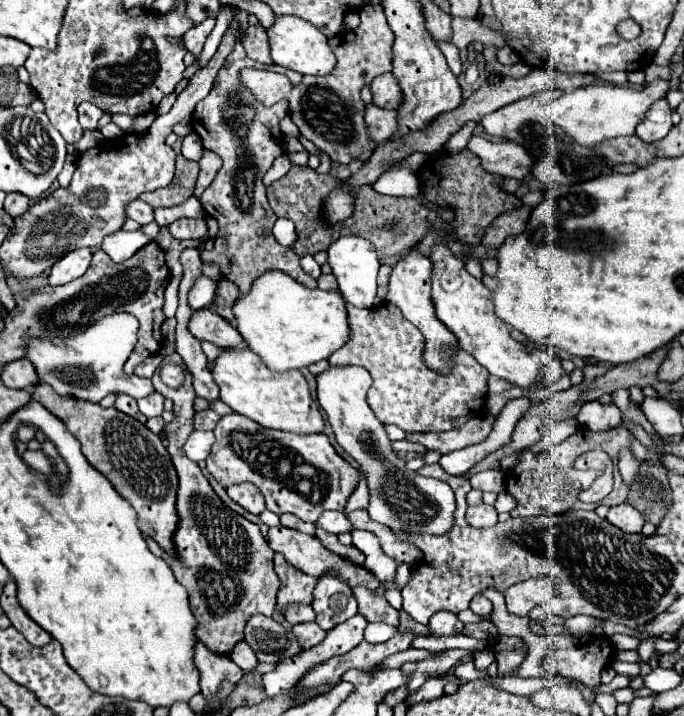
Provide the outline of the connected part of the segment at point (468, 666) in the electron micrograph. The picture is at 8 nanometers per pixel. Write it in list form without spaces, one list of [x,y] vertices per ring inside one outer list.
[[[465,661],[465,663],[459,663],[453,673],[465,683],[465,681],[475,681],[475,679],[485,679],[487,677],[487,671],[477,671],[473,661]]]

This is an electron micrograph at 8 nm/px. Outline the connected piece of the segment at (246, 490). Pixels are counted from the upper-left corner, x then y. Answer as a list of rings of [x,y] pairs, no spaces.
[[[243,483],[243,485],[233,485],[229,487],[227,495],[237,503],[241,505],[243,509],[247,509],[249,513],[253,515],[259,515],[265,511],[265,501],[261,497],[261,491],[257,491],[251,483]]]

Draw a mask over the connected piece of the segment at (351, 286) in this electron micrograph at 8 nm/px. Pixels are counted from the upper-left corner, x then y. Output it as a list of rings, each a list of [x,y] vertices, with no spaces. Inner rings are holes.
[[[343,235],[329,247],[327,255],[329,255],[327,263],[331,265],[331,273],[339,281],[339,289],[343,291],[345,301],[361,309],[373,307],[377,299],[377,271],[379,271],[379,257],[375,245],[357,235]]]

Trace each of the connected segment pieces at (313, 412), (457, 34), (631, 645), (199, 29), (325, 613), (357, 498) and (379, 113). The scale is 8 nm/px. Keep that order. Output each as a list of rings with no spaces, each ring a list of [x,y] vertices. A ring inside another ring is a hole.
[[[247,347],[221,351],[219,359],[211,365],[215,383],[221,389],[221,401],[233,411],[249,417],[267,429],[291,431],[291,433],[323,433],[325,423],[319,413],[319,405],[311,399],[305,377],[293,369],[285,373],[273,373],[267,365]]]
[[[453,17],[451,21],[451,27],[453,27],[453,37],[451,37],[451,43],[459,49],[461,57],[463,57],[463,63],[467,59],[467,47],[475,41],[479,43],[495,43],[497,47],[503,47],[505,45],[505,39],[503,35],[491,31],[489,27],[481,25],[479,19],[463,19],[463,17]]]
[[[615,634],[613,635],[613,646],[621,650],[637,650],[639,639],[629,637],[629,635]]]
[[[207,17],[203,23],[199,23],[197,27],[193,27],[191,31],[187,31],[185,37],[183,37],[185,49],[197,57],[201,53],[201,49],[203,49],[203,43],[205,43],[207,35],[213,31],[213,25],[215,25],[215,19]]]
[[[321,577],[315,587],[313,611],[317,615],[317,625],[325,631],[331,631],[335,625],[357,615],[357,601],[351,593],[351,587],[335,577]]]
[[[365,479],[359,481],[359,487],[355,489],[355,493],[351,495],[347,507],[345,507],[345,513],[351,513],[351,511],[357,511],[357,509],[365,509],[369,503],[369,489],[367,489],[367,483]]]
[[[367,105],[365,123],[369,127],[369,135],[377,143],[385,143],[397,133],[397,113],[389,109],[381,109],[377,105]]]

